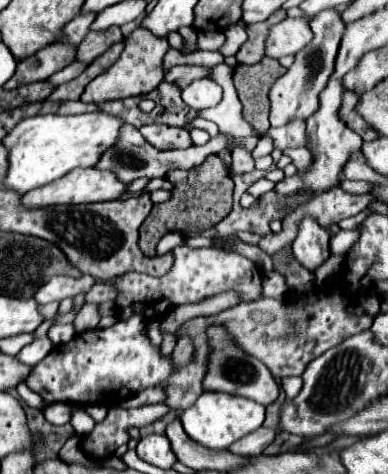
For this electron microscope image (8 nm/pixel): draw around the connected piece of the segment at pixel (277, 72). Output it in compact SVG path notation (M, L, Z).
M264 57L256 65L236 65L236 73L232 75L234 87L242 101L242 115L254 127L256 133L264 133L270 129L270 87L278 77L286 73L286 69L270 57Z

